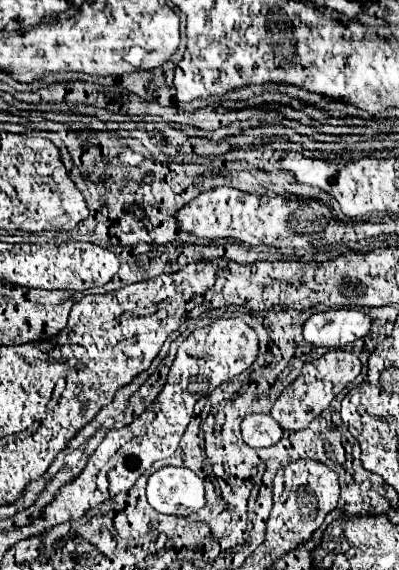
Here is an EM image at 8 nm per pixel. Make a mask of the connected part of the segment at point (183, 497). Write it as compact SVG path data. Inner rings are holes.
M162 467L148 477L148 503L166 515L186 517L206 505L202 479L184 467Z

